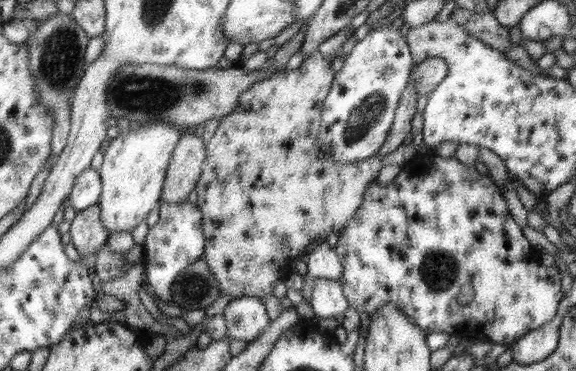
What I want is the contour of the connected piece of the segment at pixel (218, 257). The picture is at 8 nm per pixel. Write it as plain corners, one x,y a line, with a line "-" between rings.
318,51
304,60
300,67
296,69
286,69
282,72
276,72
264,80
258,80
241,95
237,109
221,119
212,139
205,143
205,151
207,152
205,167
202,170
201,179
197,183
198,202
196,204
201,209
204,217
204,234
206,237
204,262
208,264
209,270
216,278
221,295
226,295
230,300
246,295
258,299
262,299
265,295
272,295
274,283
284,275
288,263
300,259
302,253
308,249
308,245
312,245
314,237
324,237
324,235
328,235
332,231
334,233
336,231
340,232
354,219
358,208
361,207
362,199
369,188
369,184
376,180
380,169
383,167
381,158
376,155
364,161
338,165
327,153
321,153
317,149
317,135
320,133
321,115
324,113
325,99
333,87
333,82
336,81
334,77
336,71
330,67
330,62
326,56
323,56

